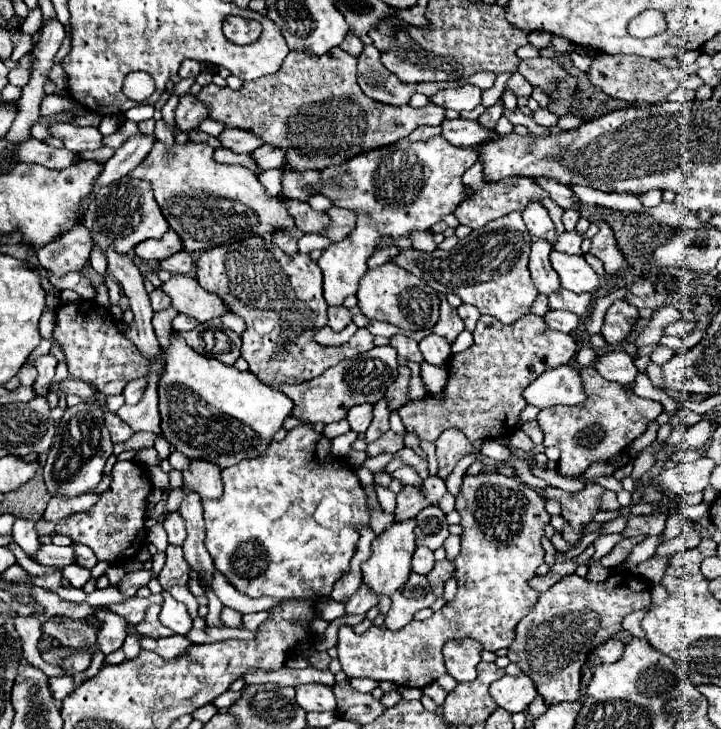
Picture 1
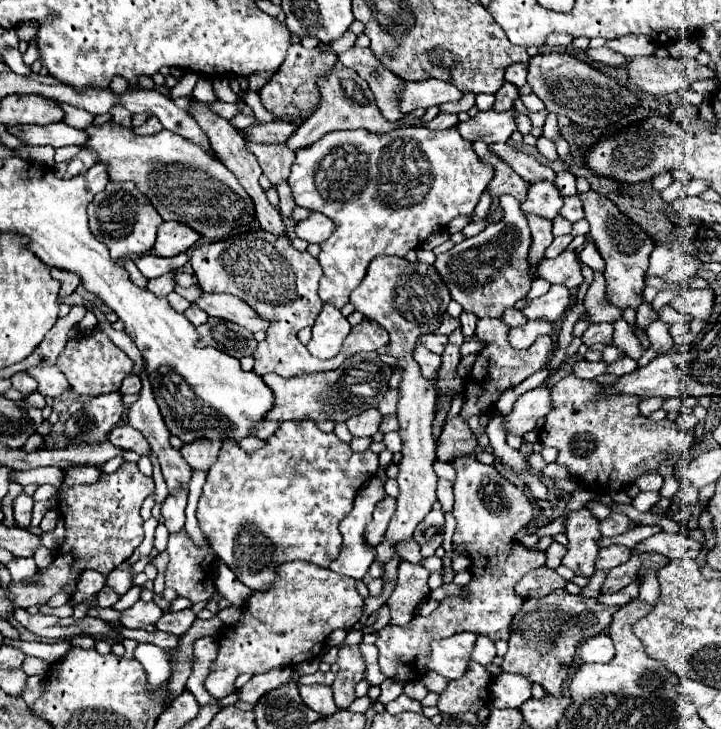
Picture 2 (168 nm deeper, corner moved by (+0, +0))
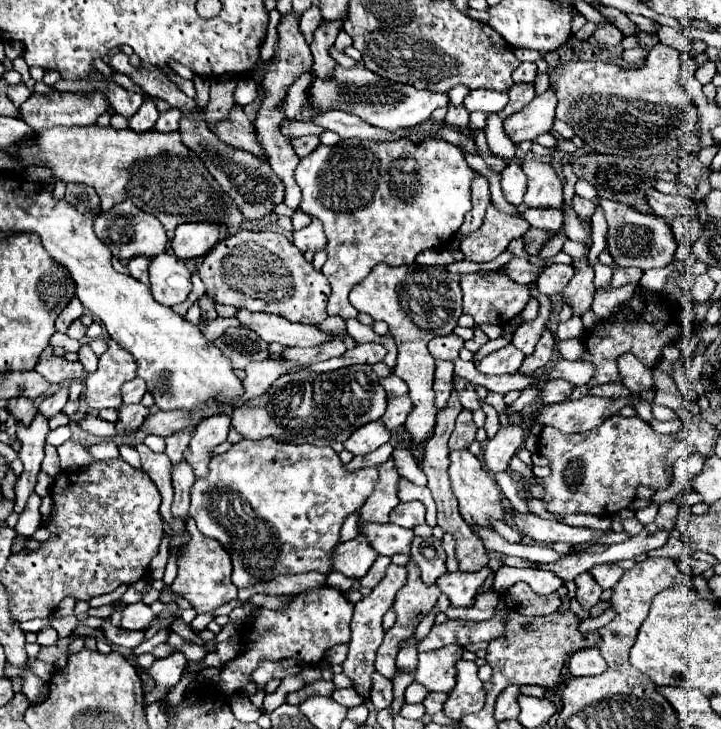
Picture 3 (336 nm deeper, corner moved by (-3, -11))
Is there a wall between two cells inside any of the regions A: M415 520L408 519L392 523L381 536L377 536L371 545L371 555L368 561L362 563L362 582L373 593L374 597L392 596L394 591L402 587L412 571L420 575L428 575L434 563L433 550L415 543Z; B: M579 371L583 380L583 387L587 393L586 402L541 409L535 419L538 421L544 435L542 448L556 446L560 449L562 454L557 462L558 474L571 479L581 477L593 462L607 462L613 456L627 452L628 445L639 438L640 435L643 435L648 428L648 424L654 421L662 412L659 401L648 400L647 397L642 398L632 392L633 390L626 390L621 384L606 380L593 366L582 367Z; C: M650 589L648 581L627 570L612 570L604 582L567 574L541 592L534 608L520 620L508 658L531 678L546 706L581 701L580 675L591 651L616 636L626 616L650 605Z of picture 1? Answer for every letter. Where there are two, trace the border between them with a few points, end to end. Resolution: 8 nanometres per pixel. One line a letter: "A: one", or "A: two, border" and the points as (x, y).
A: two, border (417, 546), (411, 555), (410, 565), (412, 570)
B: one
C: one

